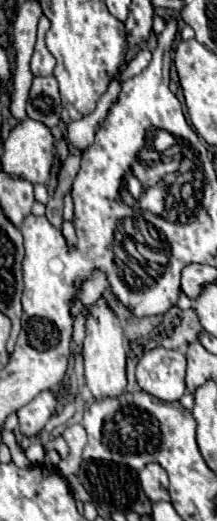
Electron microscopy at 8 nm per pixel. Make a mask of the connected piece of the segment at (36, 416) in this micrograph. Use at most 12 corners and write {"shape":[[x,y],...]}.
{"shape":[[47,390],[23,406],[19,430],[35,438],[55,412],[55,396]]}

